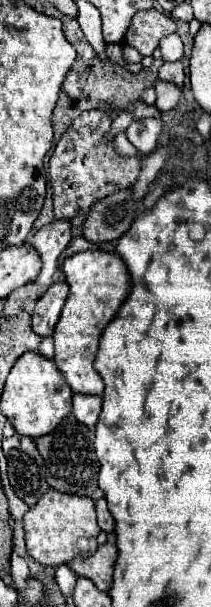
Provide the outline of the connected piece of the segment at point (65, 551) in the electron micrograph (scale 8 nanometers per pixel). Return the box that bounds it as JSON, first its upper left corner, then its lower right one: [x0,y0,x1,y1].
[23,489,101,567]

